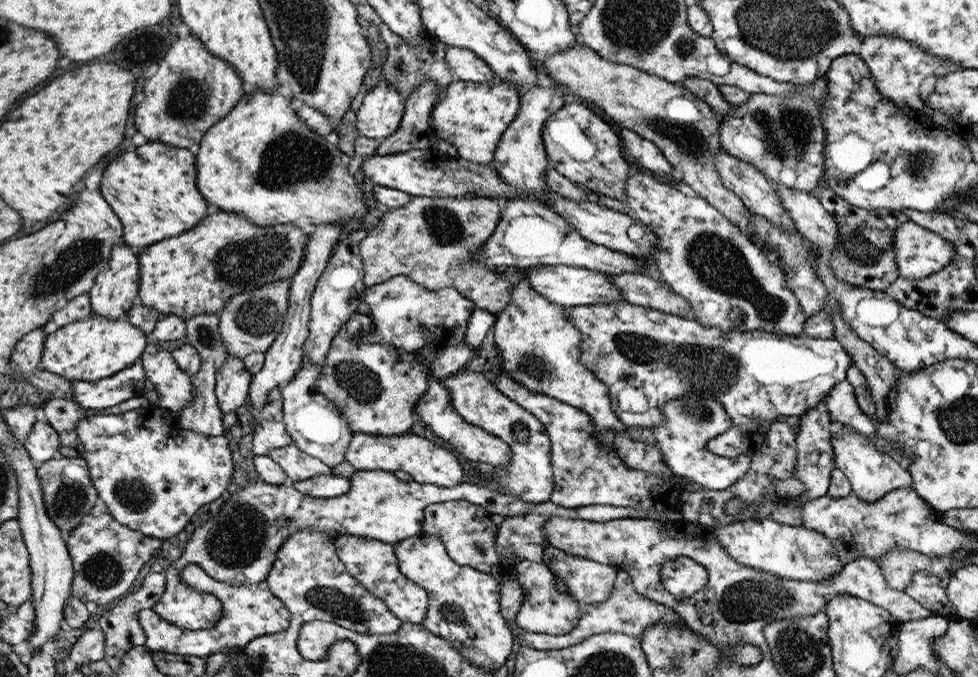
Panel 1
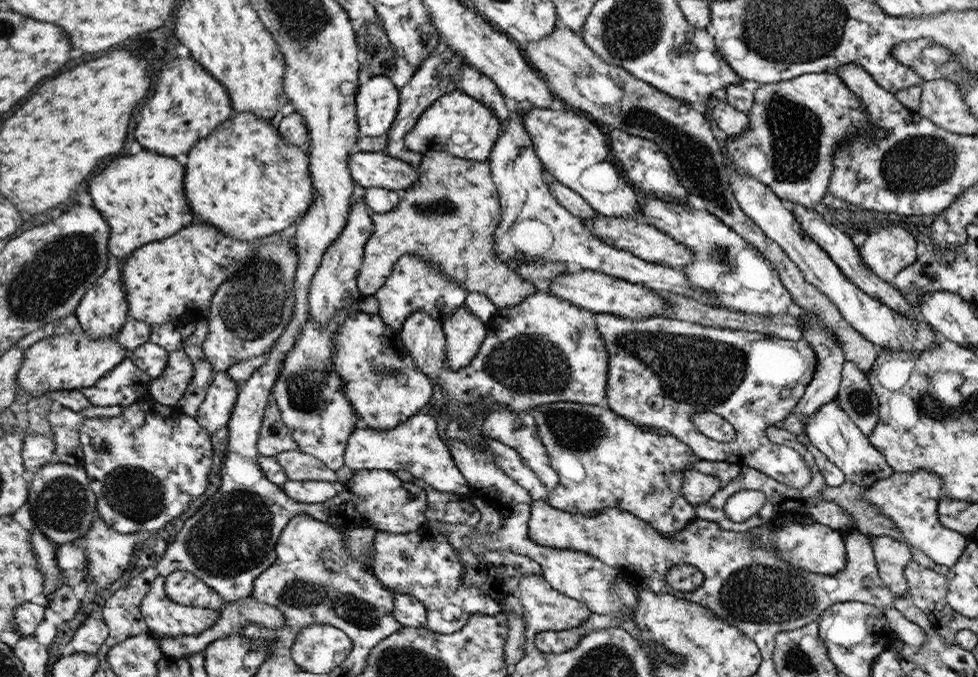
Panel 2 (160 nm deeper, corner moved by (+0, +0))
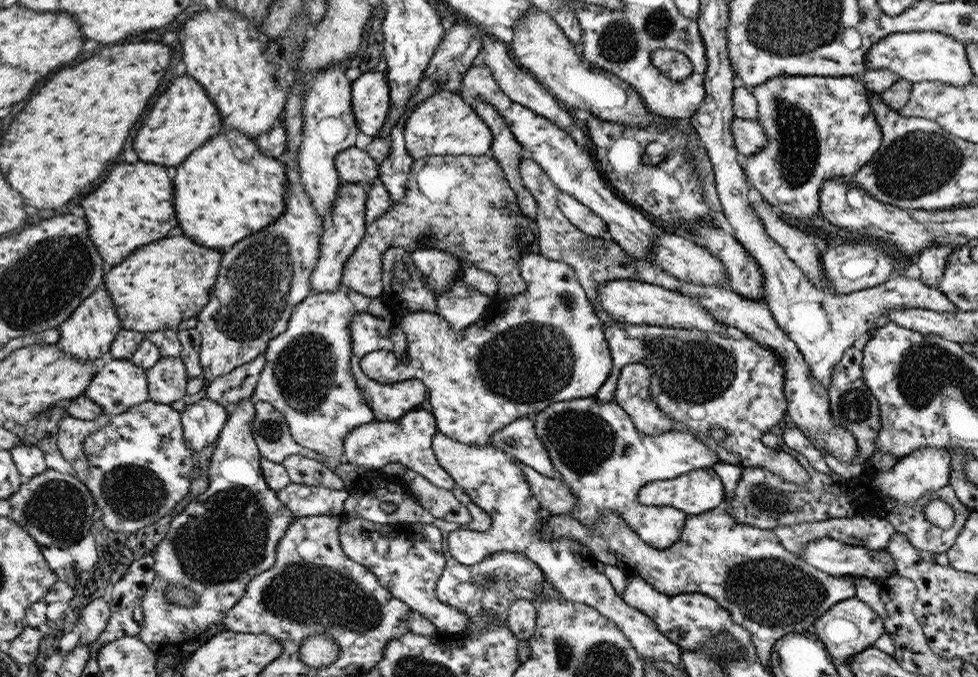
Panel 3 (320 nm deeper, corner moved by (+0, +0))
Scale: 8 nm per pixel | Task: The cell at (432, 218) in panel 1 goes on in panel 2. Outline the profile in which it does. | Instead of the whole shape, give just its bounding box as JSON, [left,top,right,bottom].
[357,152,535,308]

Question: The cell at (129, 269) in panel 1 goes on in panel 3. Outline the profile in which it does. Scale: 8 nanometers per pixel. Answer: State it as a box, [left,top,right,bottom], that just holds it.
[59,285,123,362]

